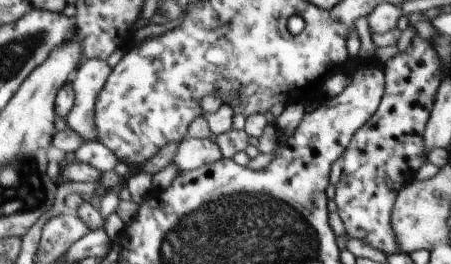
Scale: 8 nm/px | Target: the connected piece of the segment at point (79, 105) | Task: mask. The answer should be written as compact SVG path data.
M95 57L81 63L76 70L75 78L71 81L75 98L66 121L68 128L79 133L85 142L97 142L94 121L95 101L111 71L112 68L109 67L107 61Z

